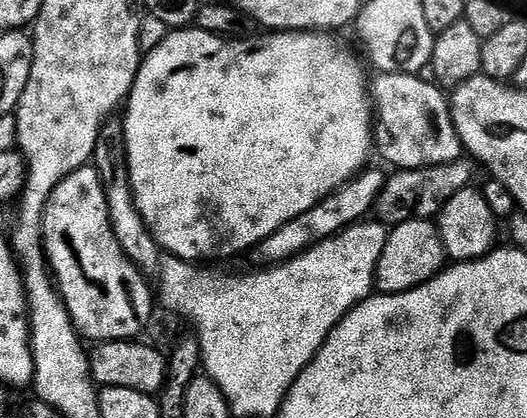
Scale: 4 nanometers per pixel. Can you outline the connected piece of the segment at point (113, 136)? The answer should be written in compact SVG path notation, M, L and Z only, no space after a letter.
M109 116L102 124L96 141L94 165L104 185L104 195L110 212L110 224L114 228L114 236L118 240L118 244L122 244L128 258L135 263L139 270L148 276L155 275L160 269L162 251L160 245L154 240L154 236L148 231L148 225L142 220L142 212L138 212L136 207L136 197L130 184L124 123L119 117Z

